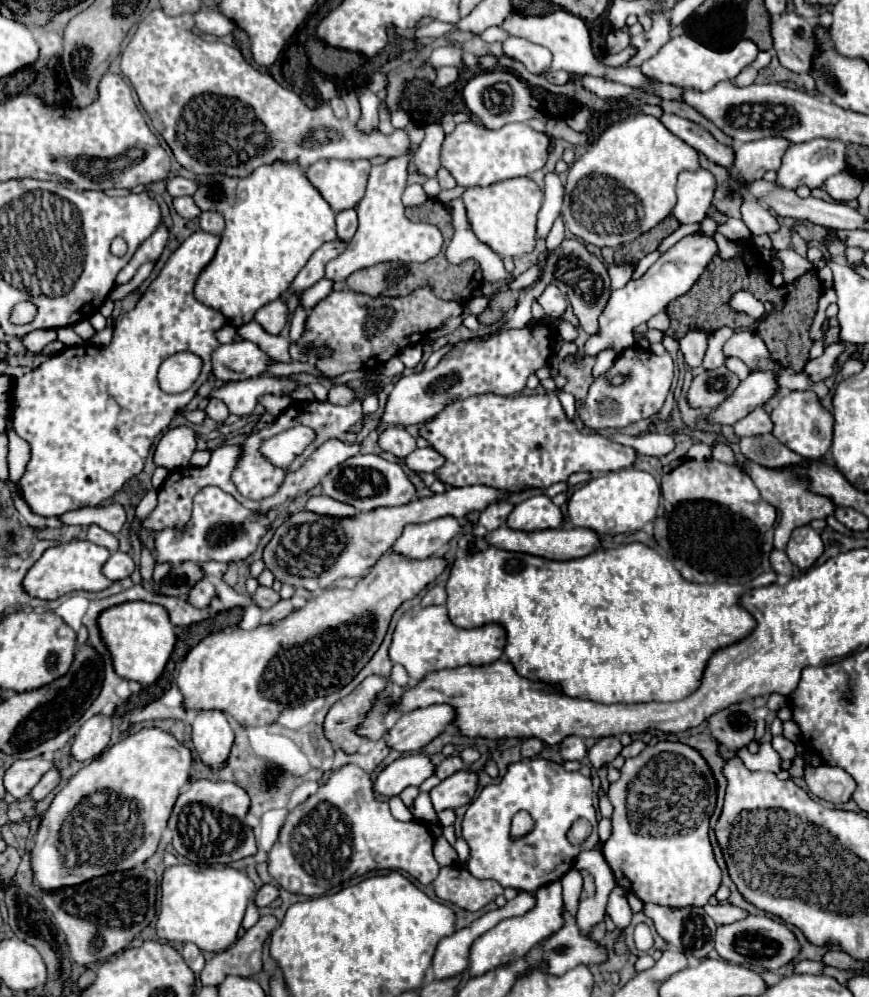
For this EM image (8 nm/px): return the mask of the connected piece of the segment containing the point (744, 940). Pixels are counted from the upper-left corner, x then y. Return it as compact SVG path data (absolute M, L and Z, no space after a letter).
M748 916L744 920L718 926L716 930L716 952L720 954L720 958L742 966L778 970L792 962L800 954L800 950L802 946L796 940L794 932L786 924L772 920L768 916Z

